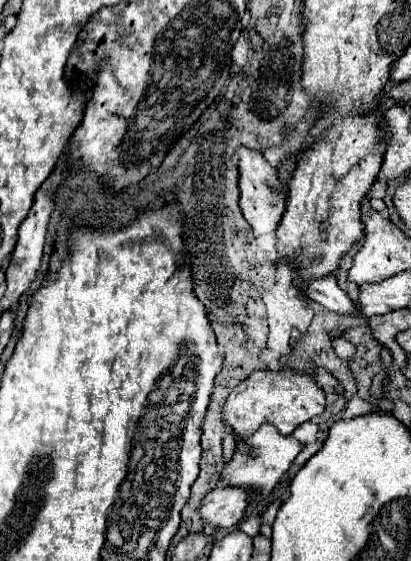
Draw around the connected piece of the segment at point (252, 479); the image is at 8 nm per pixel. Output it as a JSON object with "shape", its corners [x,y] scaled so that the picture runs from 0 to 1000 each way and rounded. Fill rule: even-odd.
{"shape":[[[637,756],[608,781],[599,781],[599,784],[589,784],[579,791],[569,820],[555,824],[555,827],[545,827],[540,856],[555,866],[594,866],[594,870],[623,873],[623,881],[613,884],[608,898],[613,902],[633,898],[633,895],[642,895],[662,881],[667,866],[701,841],[706,827],[730,809],[730,802],[735,802],[735,791],[715,777],[691,777],[691,774],[681,777],[676,766],[662,756]]]}

